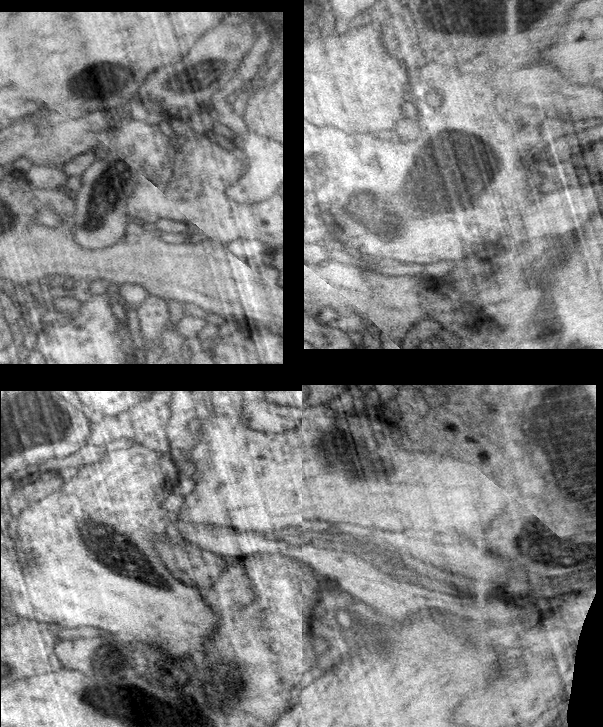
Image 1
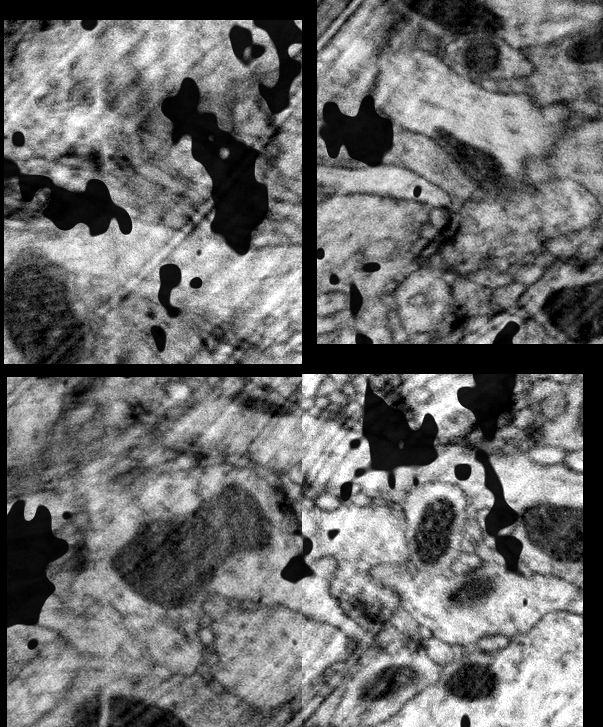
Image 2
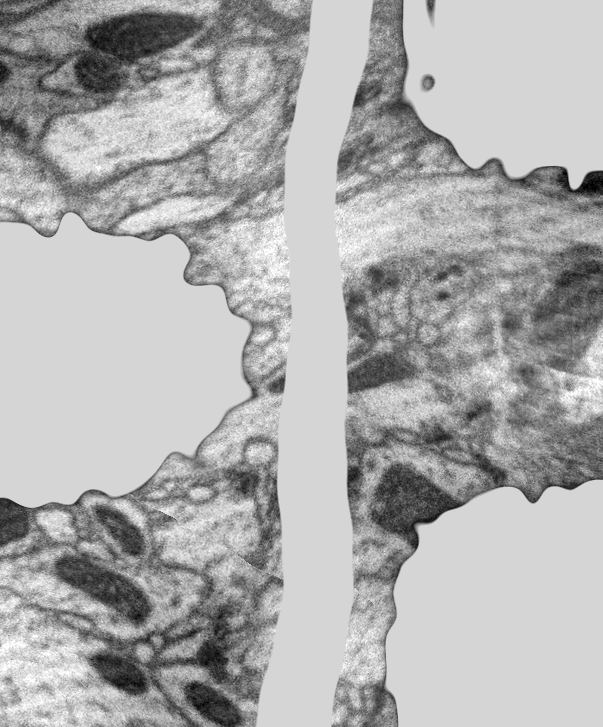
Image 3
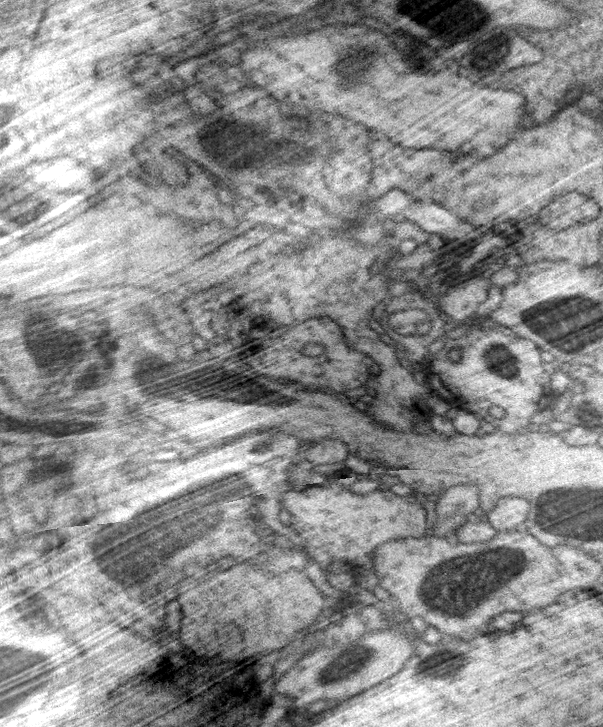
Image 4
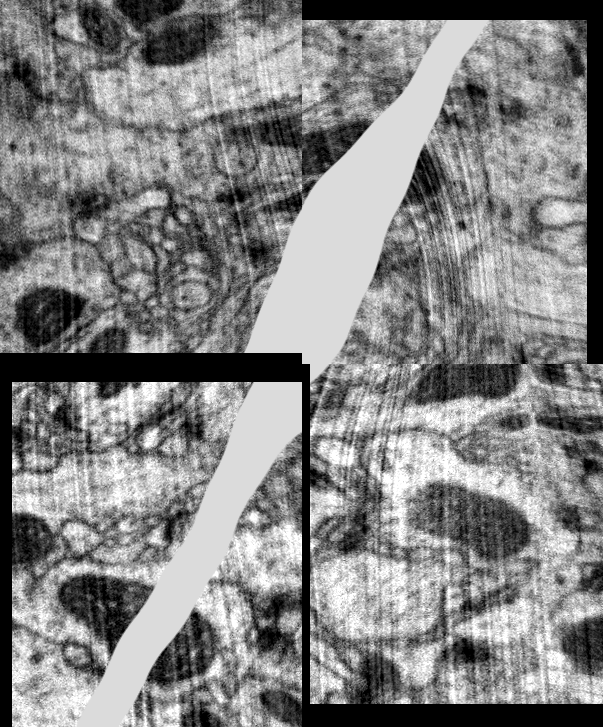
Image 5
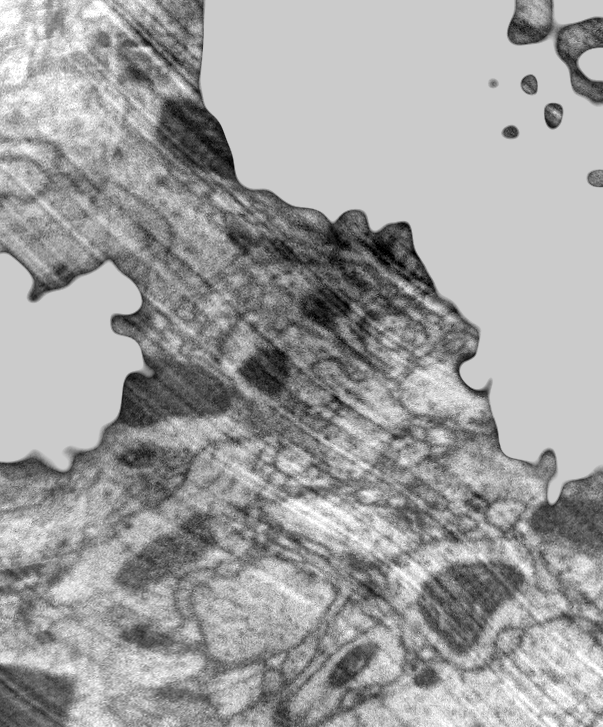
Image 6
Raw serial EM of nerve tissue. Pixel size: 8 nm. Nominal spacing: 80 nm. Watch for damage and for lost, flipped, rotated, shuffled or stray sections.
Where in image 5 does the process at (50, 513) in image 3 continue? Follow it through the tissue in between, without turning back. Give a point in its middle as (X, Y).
(81, 539)

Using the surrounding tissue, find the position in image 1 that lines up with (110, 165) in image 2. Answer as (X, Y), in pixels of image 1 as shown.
(476, 590)

